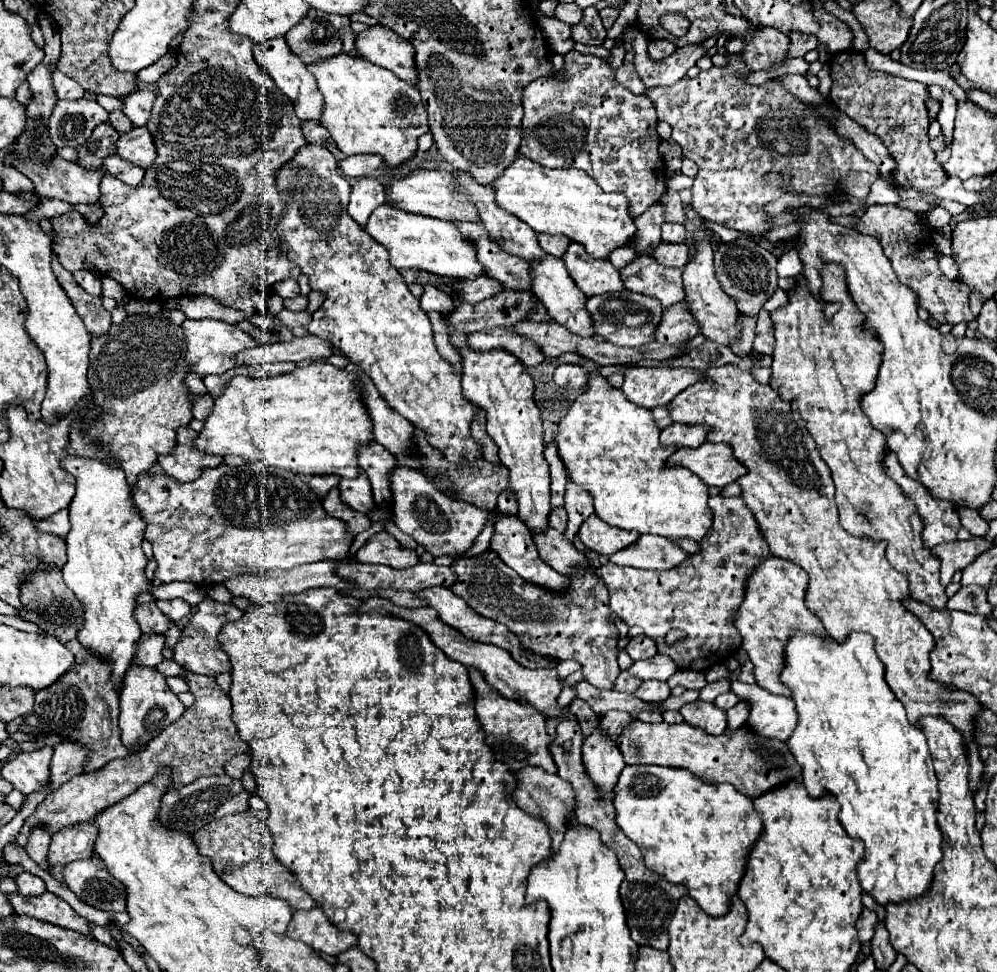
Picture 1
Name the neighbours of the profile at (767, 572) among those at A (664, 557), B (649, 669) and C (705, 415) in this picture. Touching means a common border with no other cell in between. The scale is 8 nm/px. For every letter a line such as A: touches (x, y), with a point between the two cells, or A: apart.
A: apart
B: apart
C: touches (805, 591)

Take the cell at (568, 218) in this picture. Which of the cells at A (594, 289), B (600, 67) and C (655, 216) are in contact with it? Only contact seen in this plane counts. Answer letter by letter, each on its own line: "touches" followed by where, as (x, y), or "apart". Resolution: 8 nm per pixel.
A: touches (586, 251)
B: touches (588, 175)
C: touches (636, 231)

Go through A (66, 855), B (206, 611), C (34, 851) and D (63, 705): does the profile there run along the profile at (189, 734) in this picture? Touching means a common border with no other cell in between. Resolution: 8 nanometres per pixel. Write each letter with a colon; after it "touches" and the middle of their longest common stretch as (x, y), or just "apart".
A: touches (72, 824)
B: touches (200, 674)
C: touches (41, 830)
D: touches (110, 761)

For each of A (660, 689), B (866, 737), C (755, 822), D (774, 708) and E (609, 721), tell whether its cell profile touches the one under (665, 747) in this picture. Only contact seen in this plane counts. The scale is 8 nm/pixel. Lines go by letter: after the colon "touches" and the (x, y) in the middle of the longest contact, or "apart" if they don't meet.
A: apart
B: touches (795, 760)
C: touches (693, 774)
D: touches (764, 735)
E: touches (624, 728)

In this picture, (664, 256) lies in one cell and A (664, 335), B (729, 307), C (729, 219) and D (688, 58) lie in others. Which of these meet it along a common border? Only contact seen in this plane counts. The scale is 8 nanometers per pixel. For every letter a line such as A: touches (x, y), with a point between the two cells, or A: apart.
A: apart
B: touches (688, 261)
C: apart
D: apart

